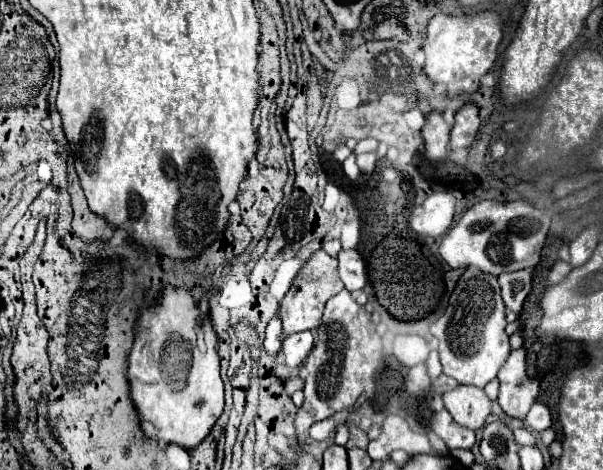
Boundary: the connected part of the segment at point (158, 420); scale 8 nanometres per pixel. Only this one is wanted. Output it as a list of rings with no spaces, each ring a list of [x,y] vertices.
[[[168,287],[162,293],[158,309],[154,313],[142,313],[140,329],[136,331],[134,345],[128,353],[128,381],[130,395],[140,413],[140,419],[148,421],[156,429],[156,441],[166,445],[178,445],[192,449],[208,437],[216,419],[224,409],[224,387],[220,379],[220,357],[216,351],[216,331],[208,315],[202,315],[198,303],[194,303],[190,291]]]

